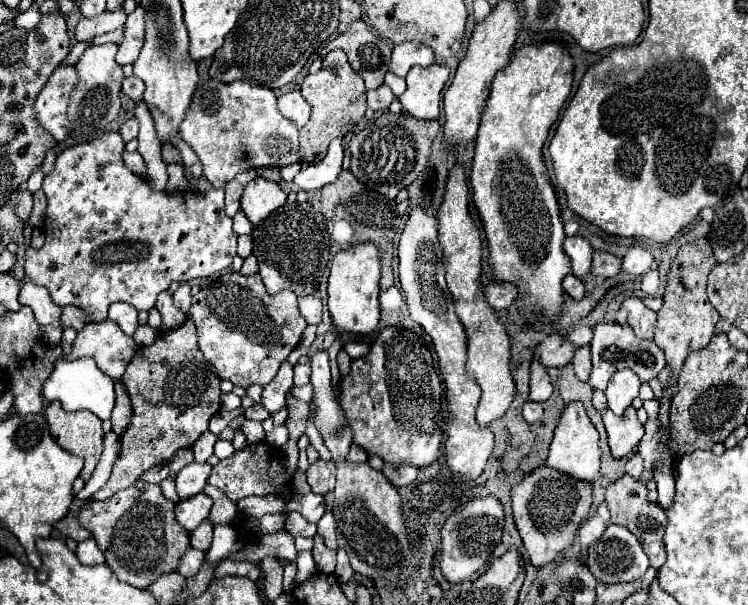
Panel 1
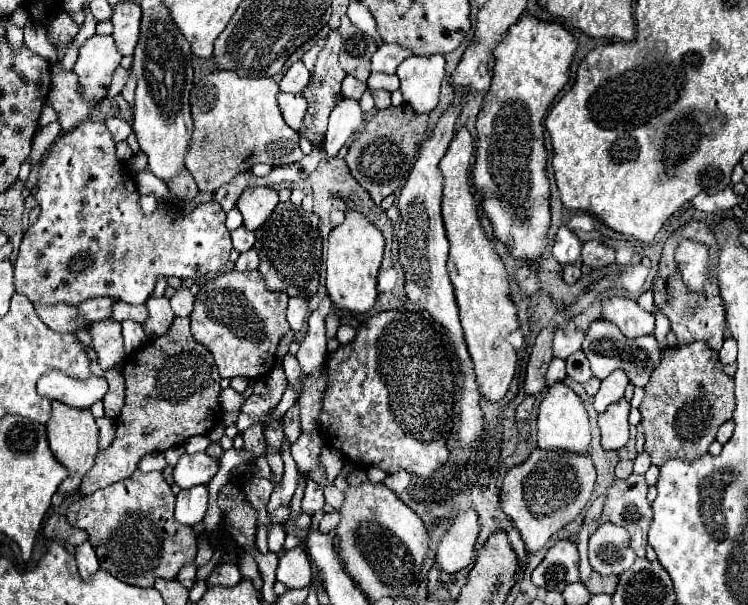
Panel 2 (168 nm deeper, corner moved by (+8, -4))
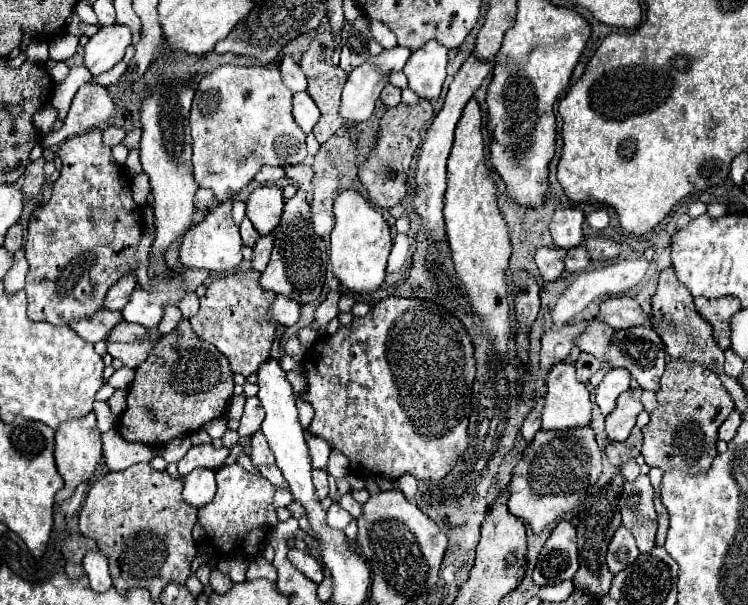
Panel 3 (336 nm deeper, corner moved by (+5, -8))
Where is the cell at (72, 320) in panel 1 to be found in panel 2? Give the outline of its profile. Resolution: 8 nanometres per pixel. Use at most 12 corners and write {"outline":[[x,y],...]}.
{"outline":[[91,298],[79,304],[87,322],[109,318],[115,298]]}

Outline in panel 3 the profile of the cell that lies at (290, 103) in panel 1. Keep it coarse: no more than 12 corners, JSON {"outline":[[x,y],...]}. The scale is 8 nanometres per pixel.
{"outline":[[308,92],[292,98],[292,116],[308,134],[320,118],[320,110]]}

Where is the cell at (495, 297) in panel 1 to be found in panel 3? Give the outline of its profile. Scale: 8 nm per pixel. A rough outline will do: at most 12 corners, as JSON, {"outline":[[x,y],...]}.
{"outline":[[540,248],[536,264],[550,282],[564,270],[560,248]]}

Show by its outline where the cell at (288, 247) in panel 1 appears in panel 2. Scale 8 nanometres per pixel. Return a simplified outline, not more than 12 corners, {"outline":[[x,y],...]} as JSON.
{"outline":[[281,202],[255,232],[269,290],[319,288],[319,218]]}

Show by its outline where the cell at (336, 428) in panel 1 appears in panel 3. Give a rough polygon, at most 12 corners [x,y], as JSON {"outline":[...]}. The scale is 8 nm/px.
{"outline":[[330,292],[316,308],[318,338],[338,316],[338,292]]}

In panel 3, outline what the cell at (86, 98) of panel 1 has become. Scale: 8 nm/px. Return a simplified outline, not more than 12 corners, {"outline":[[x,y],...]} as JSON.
{"outline":[[102,26],[84,46],[92,76],[114,68],[130,44],[130,30]]}

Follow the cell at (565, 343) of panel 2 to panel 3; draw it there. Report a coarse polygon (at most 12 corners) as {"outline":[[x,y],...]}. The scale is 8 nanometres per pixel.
{"outline":[[594,318],[576,338],[580,352],[602,360],[614,328]]}

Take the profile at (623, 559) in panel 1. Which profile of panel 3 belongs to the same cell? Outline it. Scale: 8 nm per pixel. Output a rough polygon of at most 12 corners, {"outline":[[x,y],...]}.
{"outline":[[620,526],[610,540],[606,564],[620,572],[638,558],[634,536]]}

